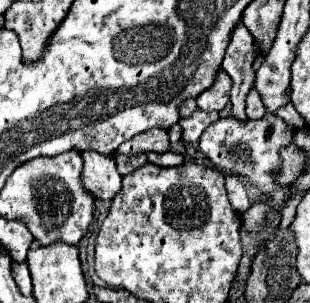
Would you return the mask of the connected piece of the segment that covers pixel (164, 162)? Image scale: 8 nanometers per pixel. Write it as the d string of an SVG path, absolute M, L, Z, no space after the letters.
M149 152L147 160L151 164L155 164L155 166L165 166L165 168L167 166L179 166L179 164L183 164L183 156L181 154L173 154L173 152L163 152L163 154Z

